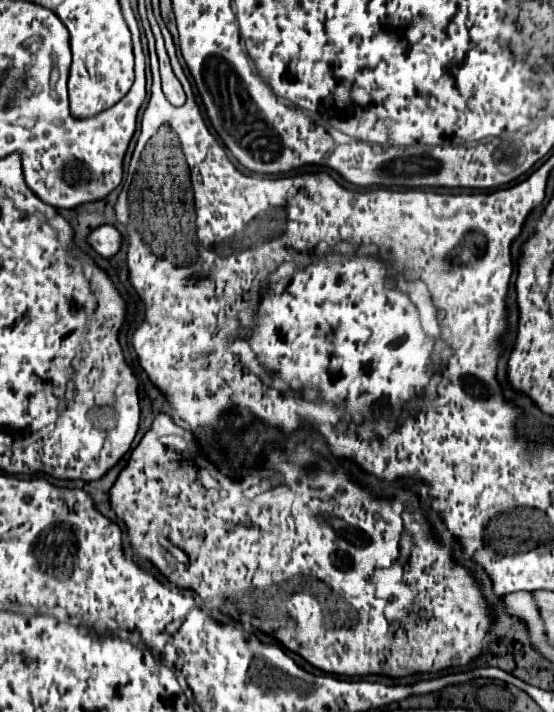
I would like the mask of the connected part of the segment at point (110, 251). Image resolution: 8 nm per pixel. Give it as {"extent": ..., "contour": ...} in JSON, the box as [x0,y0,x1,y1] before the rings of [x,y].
{"extent":[89,225,121,257],"contour":[[[101,225],[89,235],[89,245],[101,255],[101,257],[113,257],[121,249],[121,233],[113,225]]]}

